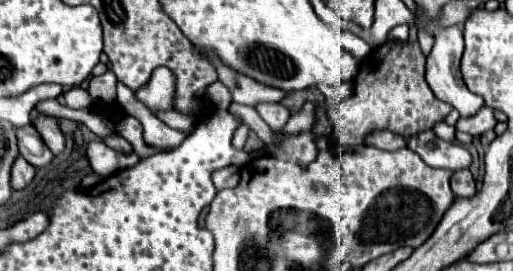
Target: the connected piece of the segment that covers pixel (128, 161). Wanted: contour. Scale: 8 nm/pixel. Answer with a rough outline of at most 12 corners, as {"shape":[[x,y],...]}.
{"shape":[[92,141],[86,155],[98,177],[112,177],[140,159]]}

